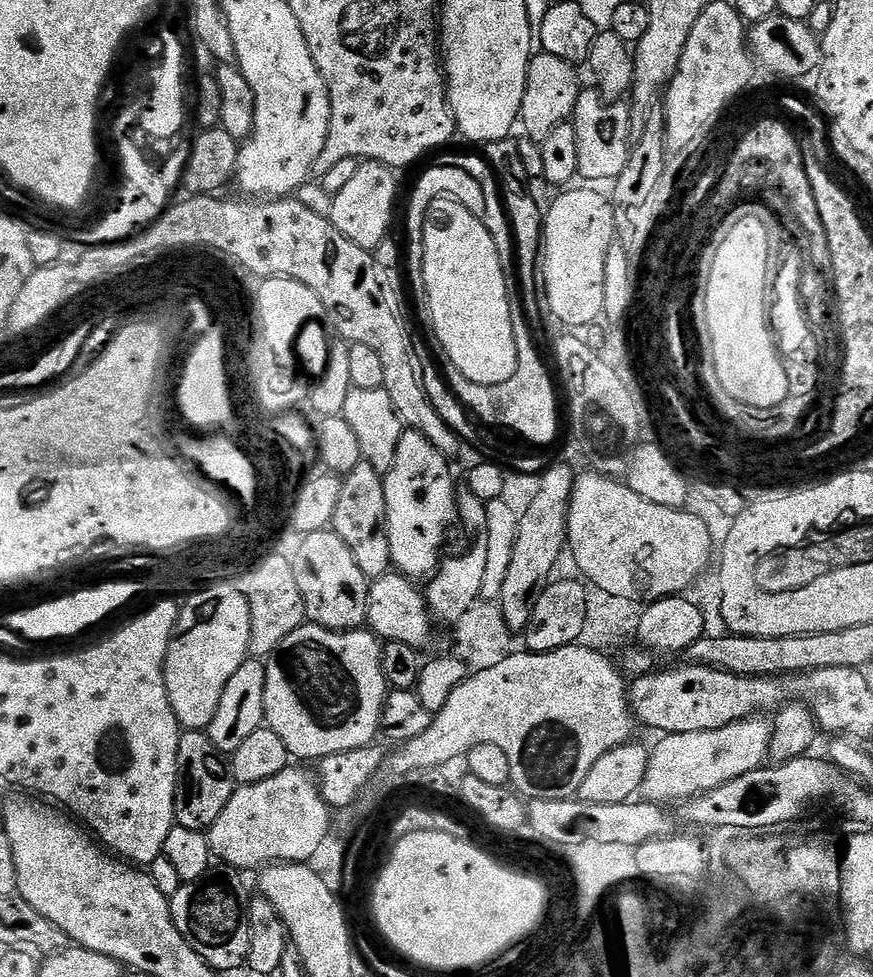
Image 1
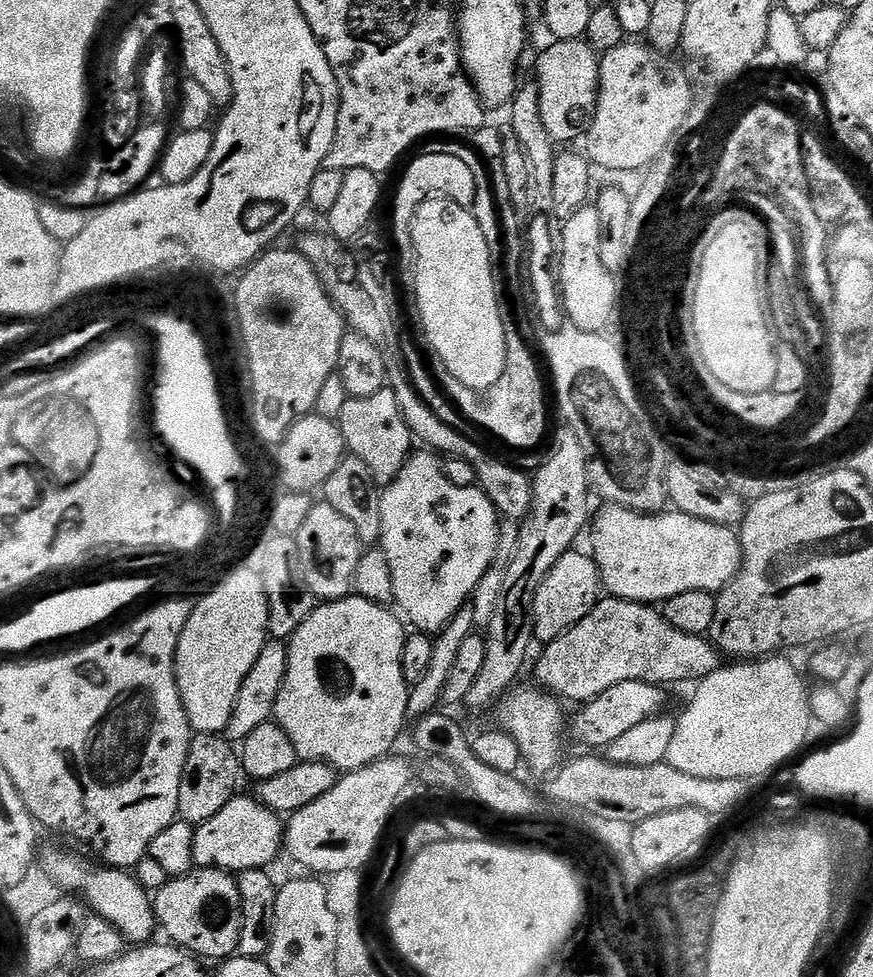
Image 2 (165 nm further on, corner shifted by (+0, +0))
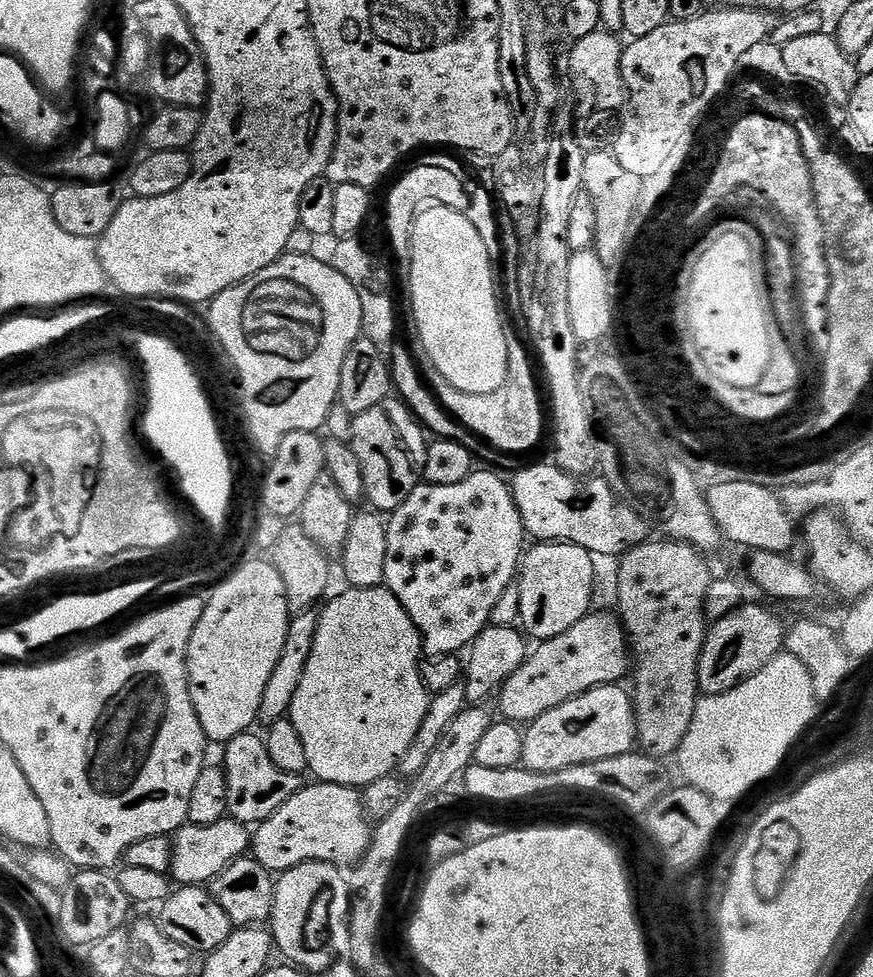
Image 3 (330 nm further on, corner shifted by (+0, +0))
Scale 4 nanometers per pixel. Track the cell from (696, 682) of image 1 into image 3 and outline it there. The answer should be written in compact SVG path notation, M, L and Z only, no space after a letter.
M619 683L603 684L601 688L591 688L570 702L562 702L562 706L554 706L554 710L546 710L537 720L531 721L523 729L524 745L522 746L522 764L532 772L557 772L570 766L598 762L606 758L618 758L622 754L633 751L637 747L636 709L631 695L620 689Z

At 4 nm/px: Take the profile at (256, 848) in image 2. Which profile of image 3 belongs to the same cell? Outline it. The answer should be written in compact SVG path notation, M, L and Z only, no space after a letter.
M231 818L213 824L189 824L171 837L172 867L170 876L180 886L204 886L211 882L226 866L241 859L250 848L250 832L245 825Z

